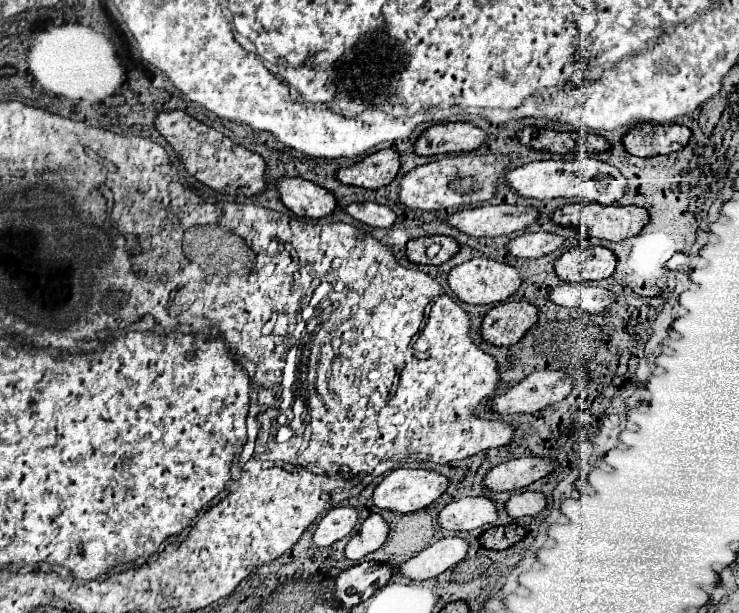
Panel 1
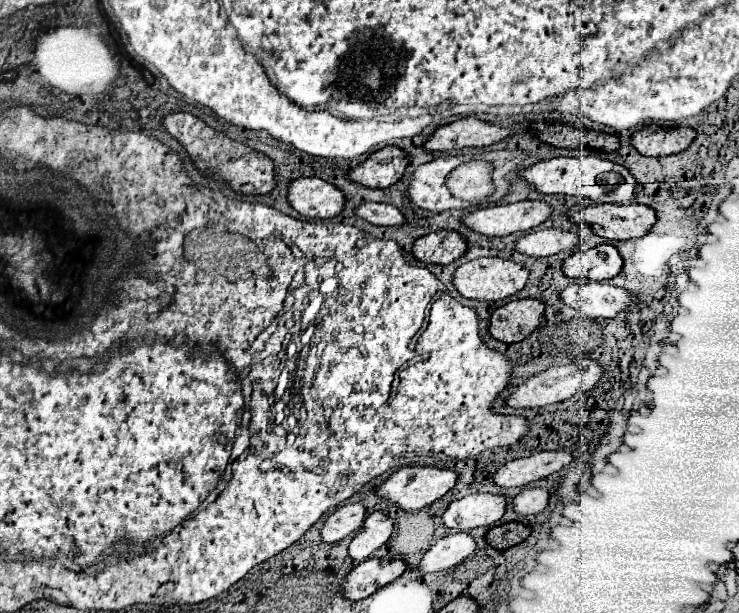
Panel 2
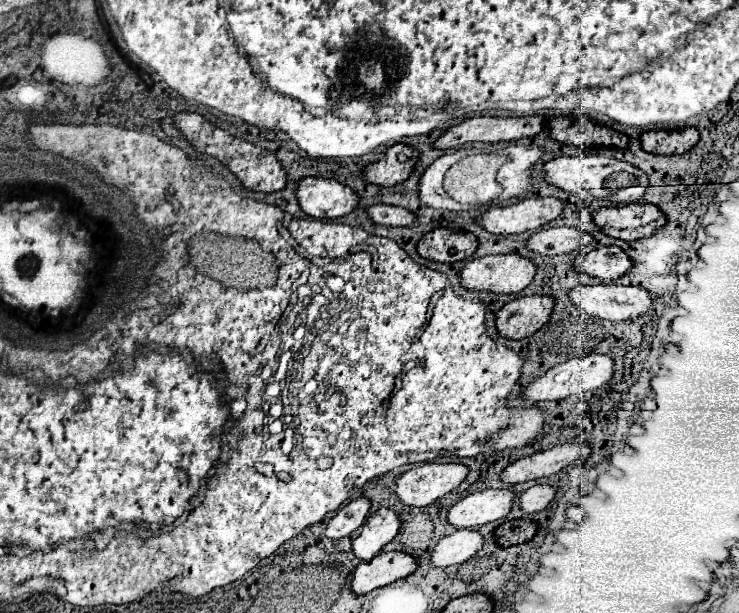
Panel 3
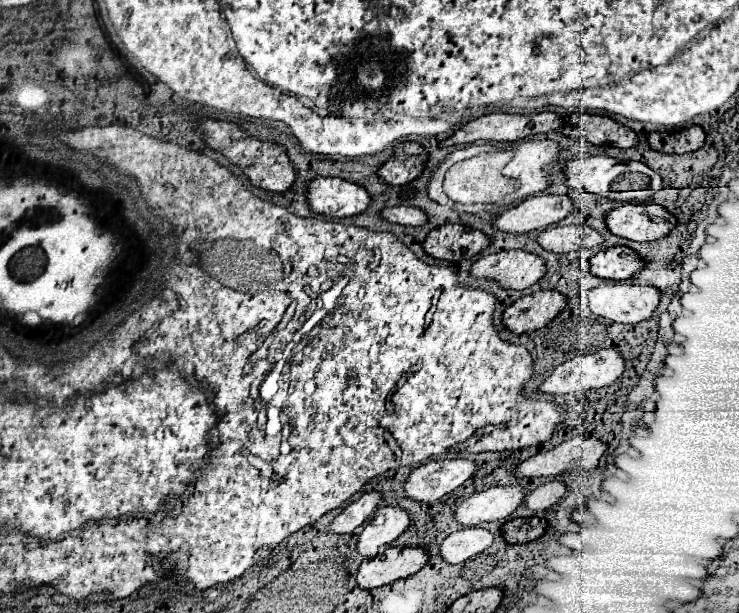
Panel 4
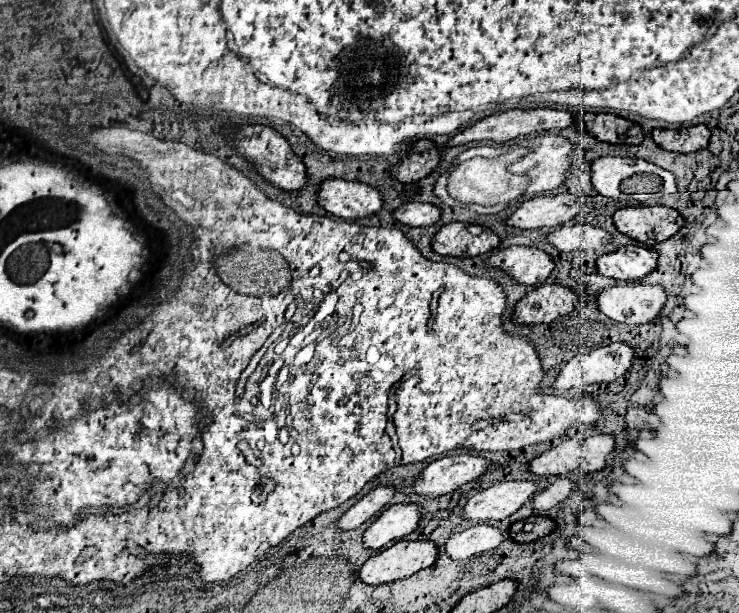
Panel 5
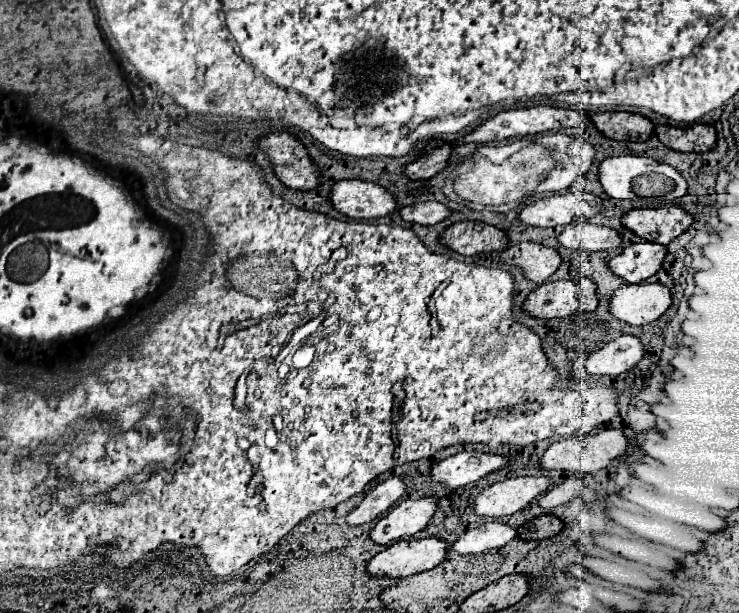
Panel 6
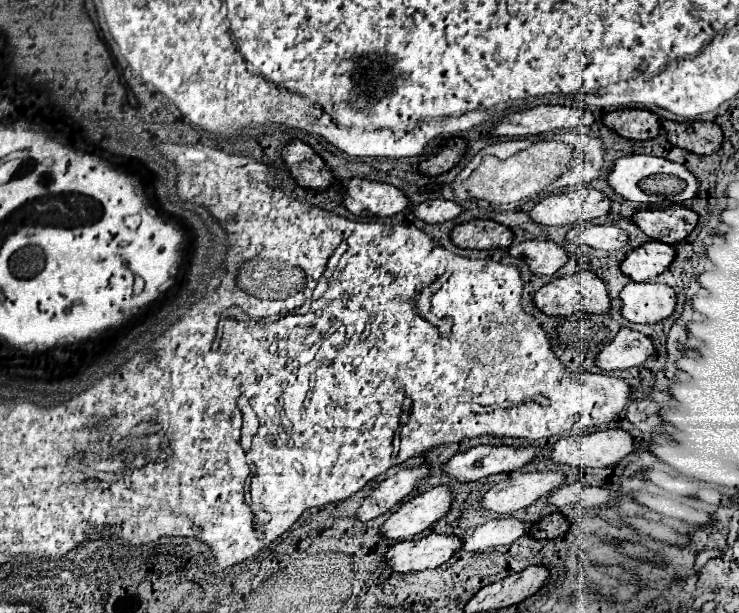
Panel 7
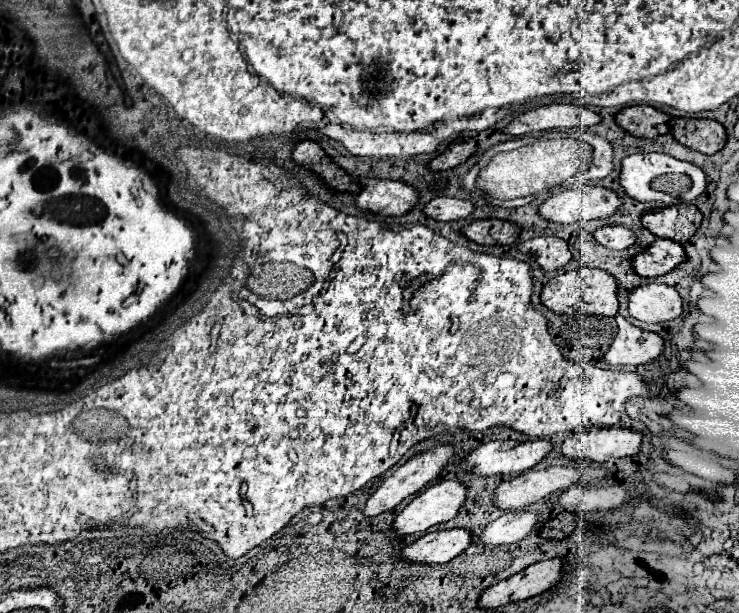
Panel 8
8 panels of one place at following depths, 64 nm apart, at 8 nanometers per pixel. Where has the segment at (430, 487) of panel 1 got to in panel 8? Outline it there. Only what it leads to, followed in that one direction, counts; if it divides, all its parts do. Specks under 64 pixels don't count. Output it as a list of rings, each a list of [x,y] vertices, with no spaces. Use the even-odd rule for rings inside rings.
[[[494,440],[478,446],[472,454],[468,454],[460,462],[460,468],[482,476],[522,474],[546,458],[552,448],[554,444],[548,440],[532,440],[520,444],[516,444],[516,440]]]

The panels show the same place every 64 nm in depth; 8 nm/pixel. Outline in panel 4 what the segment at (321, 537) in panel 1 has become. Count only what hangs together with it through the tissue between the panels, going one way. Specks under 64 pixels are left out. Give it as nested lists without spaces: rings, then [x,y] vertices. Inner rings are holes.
[[[366,492],[362,494],[356,502],[346,506],[332,522],[330,530],[336,534],[350,534],[354,532],[360,524],[364,524],[380,506],[382,502],[382,492]]]

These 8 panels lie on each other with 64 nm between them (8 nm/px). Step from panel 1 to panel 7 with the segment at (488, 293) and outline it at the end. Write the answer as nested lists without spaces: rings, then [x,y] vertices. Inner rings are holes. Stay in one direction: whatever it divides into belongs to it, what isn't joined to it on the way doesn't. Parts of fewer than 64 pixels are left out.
[[[526,240],[510,246],[512,256],[522,256],[538,276],[552,276],[568,262],[568,254],[552,240]]]

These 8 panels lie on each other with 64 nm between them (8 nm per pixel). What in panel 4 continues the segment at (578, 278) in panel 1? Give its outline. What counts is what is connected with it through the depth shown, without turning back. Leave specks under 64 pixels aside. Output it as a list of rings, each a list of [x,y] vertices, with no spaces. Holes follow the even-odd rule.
[[[614,246],[590,258],[590,272],[610,280],[628,280],[644,268],[646,260],[628,246]]]

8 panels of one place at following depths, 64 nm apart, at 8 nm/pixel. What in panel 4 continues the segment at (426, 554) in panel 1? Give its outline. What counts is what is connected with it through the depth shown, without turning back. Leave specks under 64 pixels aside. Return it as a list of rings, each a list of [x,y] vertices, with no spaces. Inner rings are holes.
[[[472,526],[472,528],[464,528],[458,530],[450,536],[444,538],[442,546],[440,546],[440,554],[446,562],[450,564],[458,564],[464,562],[480,552],[484,552],[486,548],[490,548],[494,542],[492,532],[482,528],[482,526]]]

